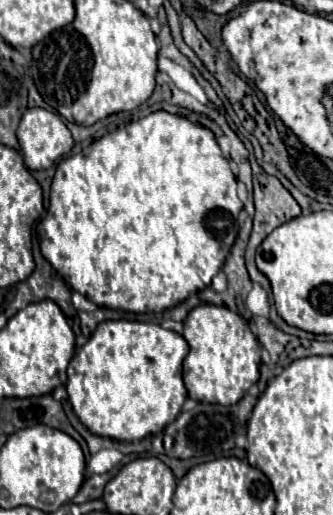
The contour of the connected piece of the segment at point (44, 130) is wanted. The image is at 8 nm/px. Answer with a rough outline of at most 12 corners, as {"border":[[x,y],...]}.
{"border":[[28,109],[16,131],[30,171],[72,151],[56,113]]}

